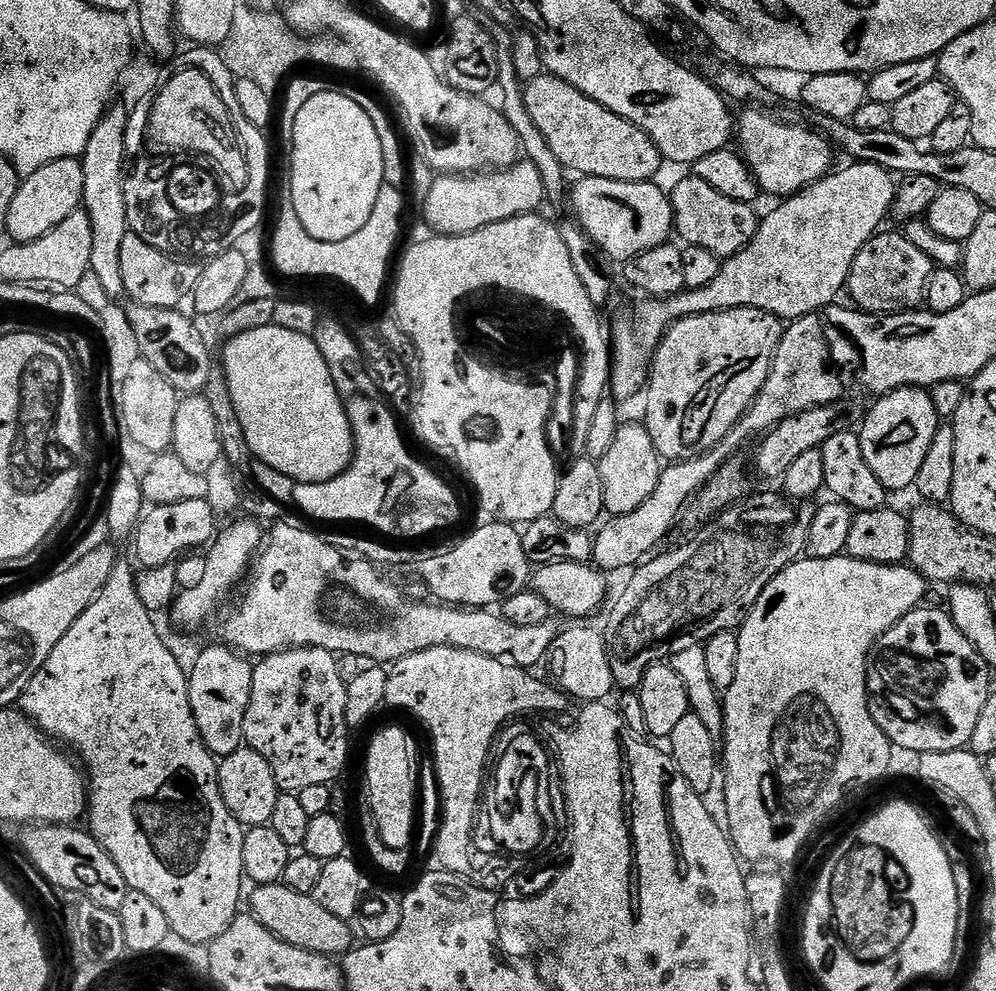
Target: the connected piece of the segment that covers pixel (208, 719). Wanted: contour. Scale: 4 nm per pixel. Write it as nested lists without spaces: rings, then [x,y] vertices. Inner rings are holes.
[[[223,642],[204,648],[196,656],[188,672],[190,710],[194,710],[194,722],[202,734],[202,742],[213,756],[223,758],[245,747],[244,727],[246,706],[250,706],[253,661]]]

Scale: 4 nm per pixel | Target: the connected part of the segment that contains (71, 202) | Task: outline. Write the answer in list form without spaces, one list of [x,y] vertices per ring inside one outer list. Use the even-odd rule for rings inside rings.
[[[62,158],[50,162],[34,174],[23,177],[20,189],[14,194],[8,215],[8,236],[17,244],[29,244],[32,240],[42,238],[58,222],[66,222],[84,203],[84,179],[79,159]]]

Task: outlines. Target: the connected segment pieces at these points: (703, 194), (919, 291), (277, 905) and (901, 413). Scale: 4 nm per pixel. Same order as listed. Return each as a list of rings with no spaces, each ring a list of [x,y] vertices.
[[[689,174],[684,182],[679,183],[670,194],[673,206],[673,222],[675,224],[674,232],[678,237],[684,239],[685,245],[693,244],[702,246],[702,250],[710,250],[710,254],[727,258],[738,254],[754,238],[758,227],[758,215],[756,216],[755,207],[752,204],[743,204],[734,198],[726,198],[726,194],[718,194],[714,186],[706,186],[697,176]]]
[[[881,230],[870,242],[866,242],[866,246],[862,246],[862,250],[858,250],[858,258],[854,258],[854,266],[848,275],[846,292],[852,295],[851,303],[861,312],[910,312],[925,303],[924,291],[933,271],[932,259],[922,254],[914,242],[907,240],[899,231]]]
[[[282,882],[262,884],[251,890],[253,891],[251,915],[282,942],[298,950],[310,950],[314,954],[322,954],[329,958],[343,957],[353,947],[352,932],[348,929],[351,928],[349,921],[334,918],[334,914],[329,914],[323,906],[318,906],[312,895],[298,894]]]
[[[899,388],[879,397],[873,404],[876,405],[869,412],[867,409],[858,428],[862,454],[866,454],[870,470],[889,493],[911,489],[940,425],[931,395],[922,388]]]

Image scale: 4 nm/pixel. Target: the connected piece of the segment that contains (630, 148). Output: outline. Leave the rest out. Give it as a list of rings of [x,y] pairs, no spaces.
[[[541,74],[527,81],[523,90],[526,110],[530,110],[534,126],[542,130],[542,138],[546,138],[550,150],[554,150],[558,162],[562,162],[569,173],[581,172],[584,178],[597,176],[642,183],[651,181],[659,170],[660,152],[641,128],[594,102],[562,78]]]

